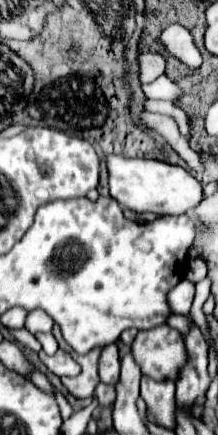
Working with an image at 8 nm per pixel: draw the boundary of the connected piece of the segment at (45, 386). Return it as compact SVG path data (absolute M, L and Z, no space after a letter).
M33 372L27 380L31 380L37 388L41 388L43 392L47 392L47 394L55 394L55 388L53 388L53 384L43 376L43 374L39 374L39 372Z

